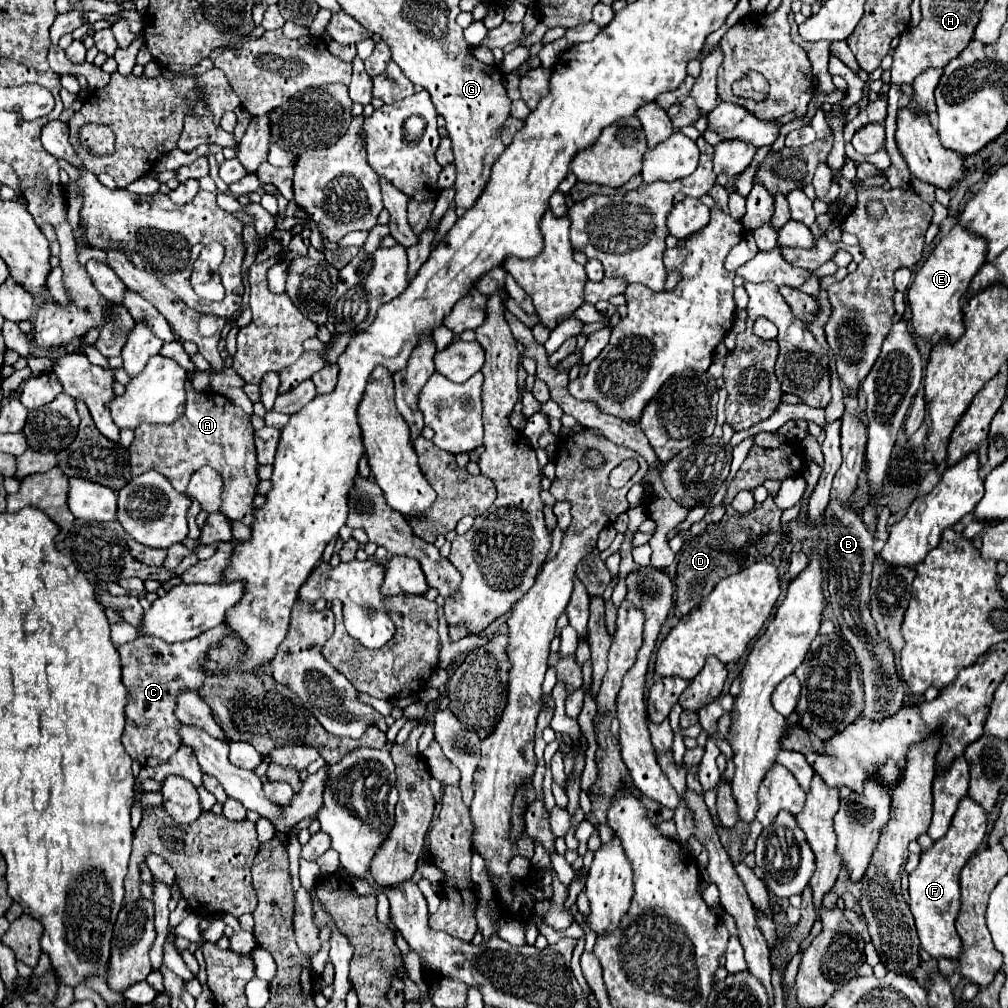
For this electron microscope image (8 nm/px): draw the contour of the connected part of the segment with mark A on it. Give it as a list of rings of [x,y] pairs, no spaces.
[[[191,380],[185,382],[187,410],[173,424],[141,424],[129,446],[129,468],[133,476],[147,470],[163,474],[177,492],[186,490],[190,478],[201,466],[211,466],[223,478],[219,512],[231,520],[253,522],[253,498],[257,478],[257,458],[253,446],[253,426],[249,416],[215,392],[197,392]]]

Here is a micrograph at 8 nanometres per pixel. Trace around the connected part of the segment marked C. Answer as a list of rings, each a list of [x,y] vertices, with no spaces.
[[[223,624],[199,634],[187,642],[167,644],[159,638],[137,638],[119,646],[121,656],[121,678],[127,688],[127,706],[125,706],[125,730],[123,746],[133,760],[139,760],[143,766],[165,764],[173,756],[181,740],[177,738],[177,716],[173,714],[175,696],[179,690],[199,690],[201,688],[201,662],[205,662],[205,650],[221,636],[229,634]]]

